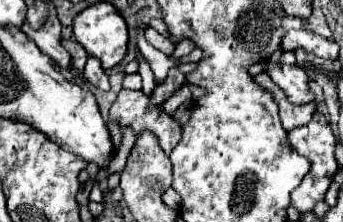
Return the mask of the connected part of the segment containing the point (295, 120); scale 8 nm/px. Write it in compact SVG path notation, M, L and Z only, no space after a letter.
M259 74L259 76L255 76L255 80L273 94L275 102L279 104L281 124L283 124L285 130L291 130L291 128L307 124L311 120L311 114L317 110L317 106L313 102L311 104L303 104L303 106L295 106L295 104L287 102L287 96L283 94L283 90L267 74Z

